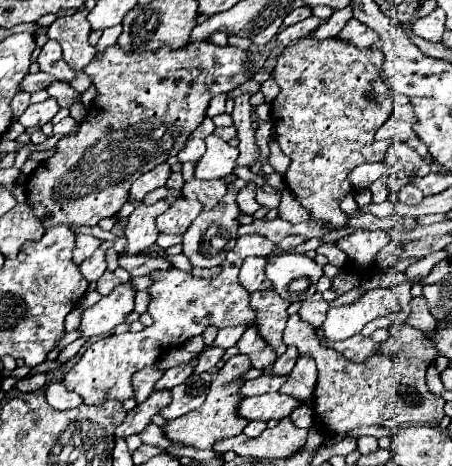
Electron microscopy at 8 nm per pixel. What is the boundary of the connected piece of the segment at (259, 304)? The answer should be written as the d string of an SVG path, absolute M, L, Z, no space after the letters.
M272 289L256 291L250 297L252 309L258 313L256 315L256 327L264 341L274 347L276 355L282 355L286 351L286 345L282 341L282 333L286 327L288 313L286 309L290 307L290 301L282 299L278 293Z

